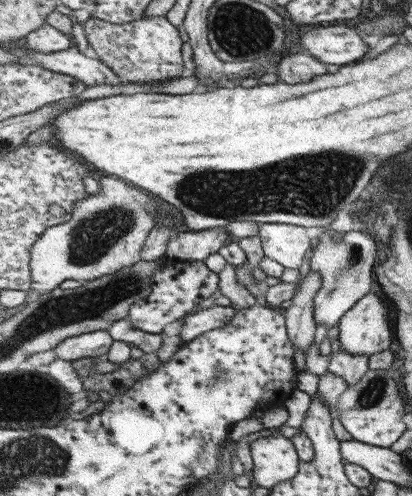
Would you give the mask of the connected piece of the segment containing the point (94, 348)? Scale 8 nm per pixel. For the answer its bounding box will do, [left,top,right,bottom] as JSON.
[52,330,113,362]

